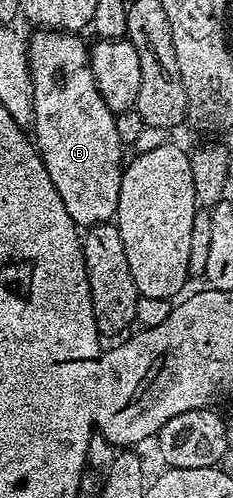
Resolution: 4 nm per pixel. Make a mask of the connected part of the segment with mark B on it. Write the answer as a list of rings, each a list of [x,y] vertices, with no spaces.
[[[39,28],[27,42],[27,63],[31,69],[33,84],[33,141],[61,204],[65,204],[76,226],[86,228],[112,221],[121,196],[121,180],[125,169],[123,150],[125,143],[117,136],[116,114],[101,100],[93,72],[89,65],[89,46],[83,43],[78,33]]]

